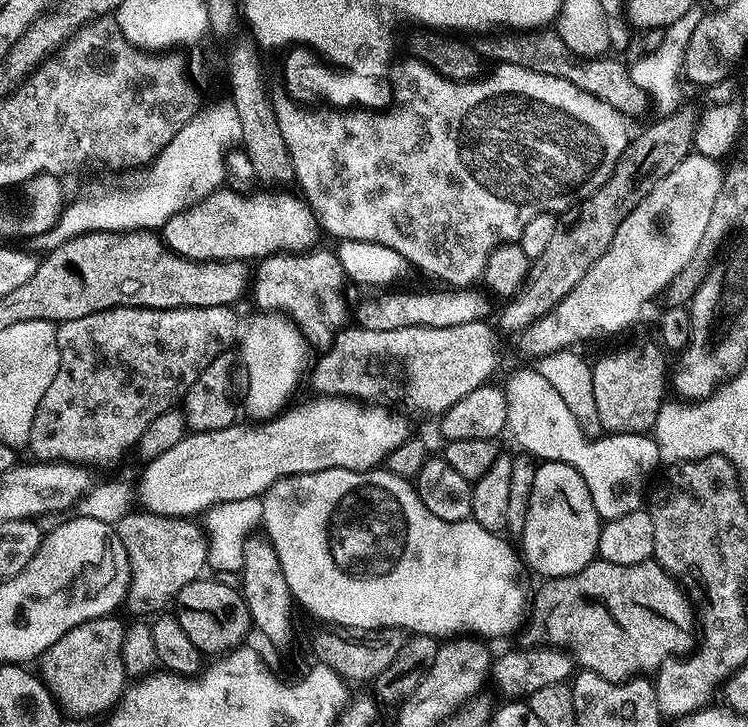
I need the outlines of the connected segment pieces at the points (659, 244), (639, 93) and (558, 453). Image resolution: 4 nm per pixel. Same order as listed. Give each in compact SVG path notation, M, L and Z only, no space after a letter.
M690 154L678 162L678 166L630 210L622 226L614 230L614 242L610 242L606 254L582 274L582 282L578 282L554 310L519 333L520 348L526 355L541 358L564 349L575 349L580 346L576 344L596 340L599 336L612 336L630 327L643 314L644 307L691 263L724 178L724 172L709 155L696 155Z
M538 30L533 34L514 34L510 38L498 38L499 36L482 36L475 41L473 48L483 59L491 62L521 65L526 69L536 70L538 73L551 74L558 78L564 78L572 82L579 89L594 94L607 105L613 106L626 118L642 115L650 105L648 92L642 90L632 80L631 69L612 56L586 60L577 58L569 50L562 38L554 30Z
M536 370L516 372L504 388L508 403L508 427L518 449L543 462L553 460L574 466L590 490L594 510L601 521L622 518L622 514L641 511L646 500L644 487L656 464L661 463L658 446L651 435L639 432L617 432L598 437L587 436L566 402L554 387Z

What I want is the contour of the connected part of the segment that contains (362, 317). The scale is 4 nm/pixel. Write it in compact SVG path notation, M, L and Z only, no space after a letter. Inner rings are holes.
M451 286L445 287L444 292L396 292L400 290L384 290L379 294L372 294L376 296L368 296L365 300L360 300L356 304L356 320L354 320L355 327L365 328L366 330L406 330L407 328L445 328L446 326L462 326L466 322L474 322L475 320L484 320L488 312L488 300L480 292L475 292L475 287L469 286L466 288L454 288Z

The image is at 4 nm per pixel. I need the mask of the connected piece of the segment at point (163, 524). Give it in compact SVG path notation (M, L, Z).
M125 514L114 525L128 552L132 575L126 604L136 612L156 614L175 601L182 586L201 579L203 572L200 571L205 571L208 562L208 537L205 529L201 525L199 528L192 518L139 515Z

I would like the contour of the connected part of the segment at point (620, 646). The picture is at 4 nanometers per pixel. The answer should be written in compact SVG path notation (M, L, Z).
M595 559L576 576L553 576L545 579L534 595L548 616L552 646L568 646L581 669L607 680L623 682L642 670L644 674L659 668L673 654L685 653L694 642L694 612L683 589L656 563L655 559L634 566L614 566L614 562Z

